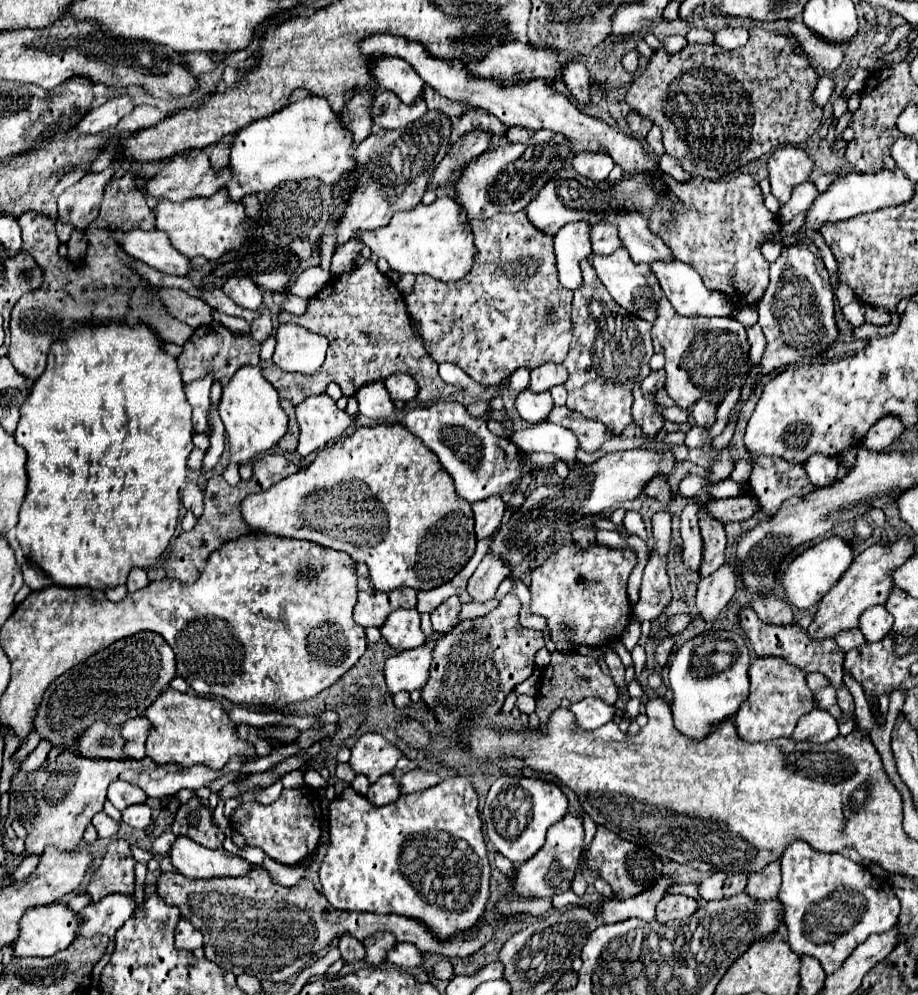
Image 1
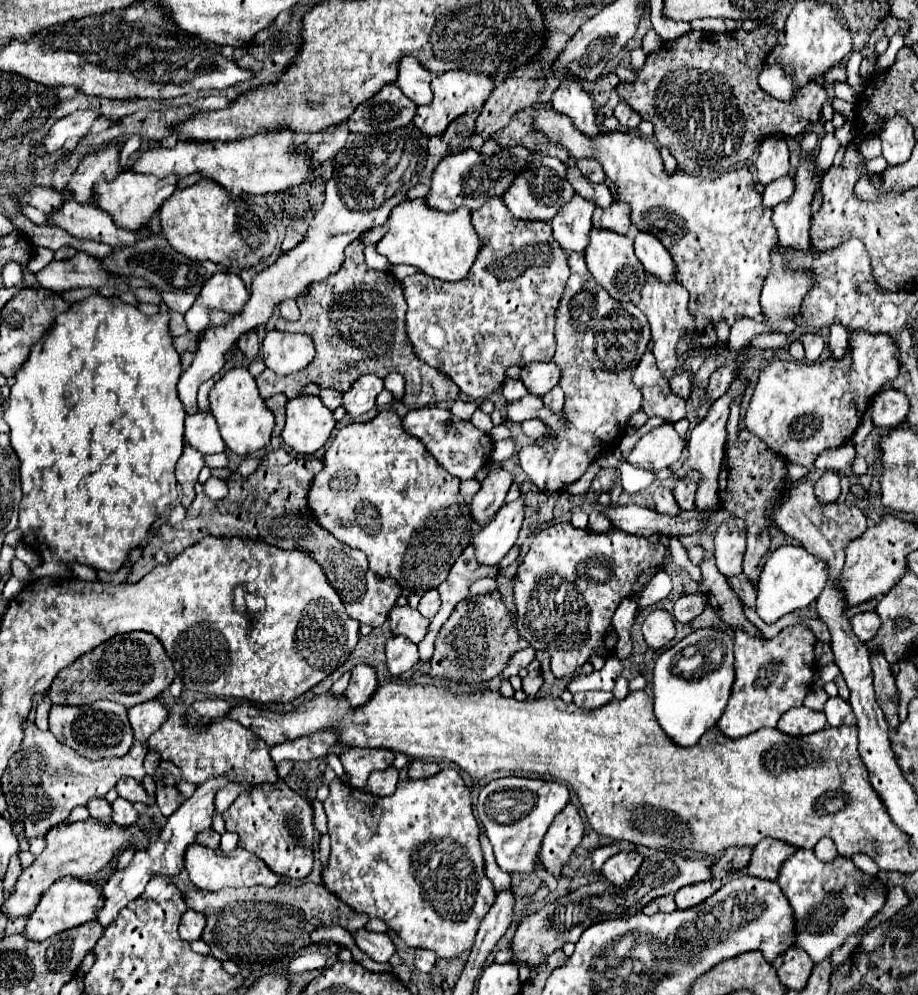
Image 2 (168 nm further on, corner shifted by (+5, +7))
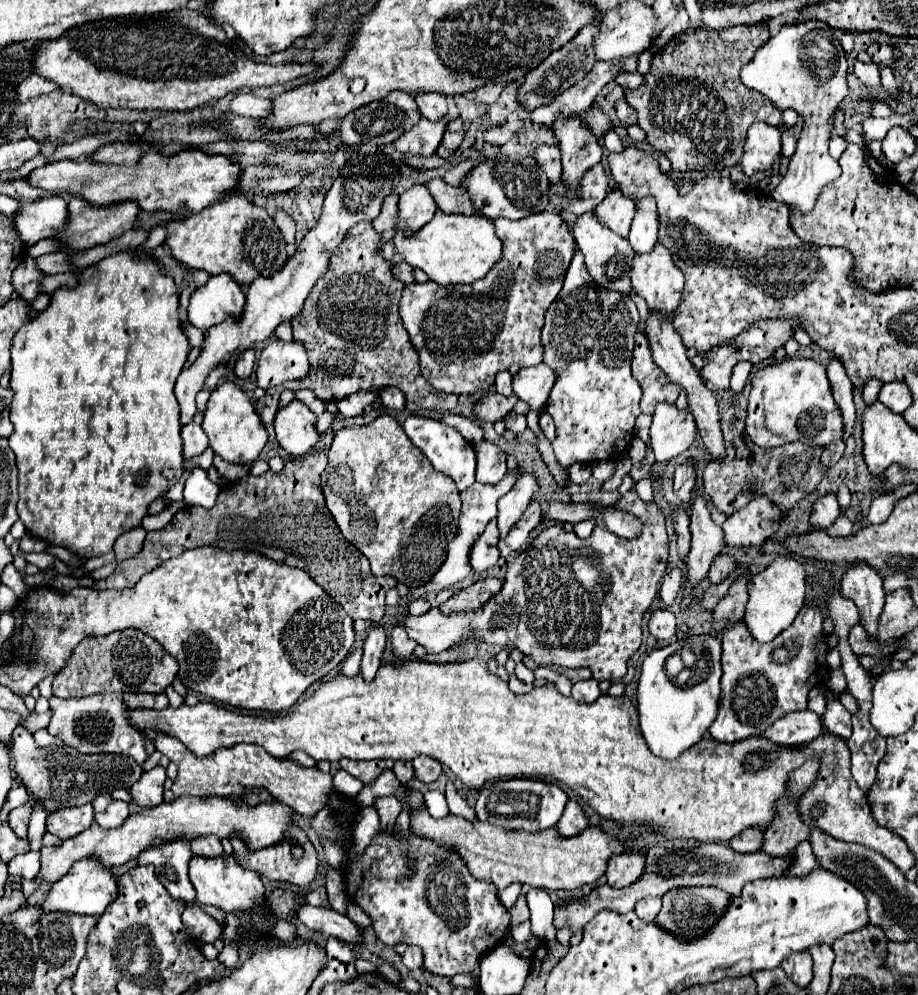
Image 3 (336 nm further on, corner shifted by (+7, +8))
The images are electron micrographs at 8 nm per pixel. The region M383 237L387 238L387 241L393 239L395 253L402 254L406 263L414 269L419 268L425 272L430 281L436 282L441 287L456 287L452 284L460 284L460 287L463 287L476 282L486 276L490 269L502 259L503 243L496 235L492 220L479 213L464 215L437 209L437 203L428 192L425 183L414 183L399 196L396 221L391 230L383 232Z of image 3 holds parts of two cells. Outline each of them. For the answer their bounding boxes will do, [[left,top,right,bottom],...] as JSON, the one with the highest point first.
[[383,183,437,241],[393,209,503,287]]

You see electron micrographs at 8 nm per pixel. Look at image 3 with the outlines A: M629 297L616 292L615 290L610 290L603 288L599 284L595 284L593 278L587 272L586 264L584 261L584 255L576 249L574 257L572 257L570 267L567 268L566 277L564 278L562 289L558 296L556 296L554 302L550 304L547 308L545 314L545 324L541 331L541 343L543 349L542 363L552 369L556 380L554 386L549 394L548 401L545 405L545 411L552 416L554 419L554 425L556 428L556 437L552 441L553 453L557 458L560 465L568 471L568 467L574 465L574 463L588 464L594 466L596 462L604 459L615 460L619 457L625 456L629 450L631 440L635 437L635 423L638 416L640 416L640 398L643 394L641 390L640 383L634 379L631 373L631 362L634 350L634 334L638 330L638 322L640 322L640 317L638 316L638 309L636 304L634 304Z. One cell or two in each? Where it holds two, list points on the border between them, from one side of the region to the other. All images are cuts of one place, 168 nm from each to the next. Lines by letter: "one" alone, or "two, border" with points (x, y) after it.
A: one

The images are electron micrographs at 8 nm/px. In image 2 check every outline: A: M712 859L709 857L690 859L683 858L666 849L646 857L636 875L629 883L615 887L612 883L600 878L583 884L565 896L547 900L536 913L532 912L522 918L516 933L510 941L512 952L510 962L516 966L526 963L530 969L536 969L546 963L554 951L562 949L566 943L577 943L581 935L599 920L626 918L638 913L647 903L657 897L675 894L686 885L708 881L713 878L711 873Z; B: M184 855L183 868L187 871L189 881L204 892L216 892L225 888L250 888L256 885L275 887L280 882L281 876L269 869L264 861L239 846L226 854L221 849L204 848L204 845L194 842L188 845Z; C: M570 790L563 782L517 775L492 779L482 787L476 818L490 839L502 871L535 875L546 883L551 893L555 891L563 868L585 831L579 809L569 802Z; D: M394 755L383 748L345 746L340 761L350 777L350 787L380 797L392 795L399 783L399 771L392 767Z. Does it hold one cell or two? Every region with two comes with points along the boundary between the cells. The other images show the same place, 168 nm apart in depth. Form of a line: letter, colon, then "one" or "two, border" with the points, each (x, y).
A: one
B: one
C: two, border (569, 802), (549, 824), (536, 855), (537, 862), (557, 880)
D: two, border (391, 766), (374, 770), (367, 777), (364, 789)

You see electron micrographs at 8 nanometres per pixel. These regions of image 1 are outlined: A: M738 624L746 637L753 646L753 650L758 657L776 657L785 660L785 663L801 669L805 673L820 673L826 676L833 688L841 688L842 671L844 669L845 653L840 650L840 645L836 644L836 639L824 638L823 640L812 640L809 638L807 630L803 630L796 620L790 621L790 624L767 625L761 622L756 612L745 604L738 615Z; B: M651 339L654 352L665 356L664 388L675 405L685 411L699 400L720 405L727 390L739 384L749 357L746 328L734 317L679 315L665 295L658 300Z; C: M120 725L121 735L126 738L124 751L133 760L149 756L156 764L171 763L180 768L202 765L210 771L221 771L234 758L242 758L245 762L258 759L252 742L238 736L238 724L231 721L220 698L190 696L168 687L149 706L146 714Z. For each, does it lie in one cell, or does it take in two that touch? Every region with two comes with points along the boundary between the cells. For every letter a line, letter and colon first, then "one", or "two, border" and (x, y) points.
A: one
B: one
C: two, border (144, 714), (151, 724), (145, 743), (145, 753), (147, 755)

